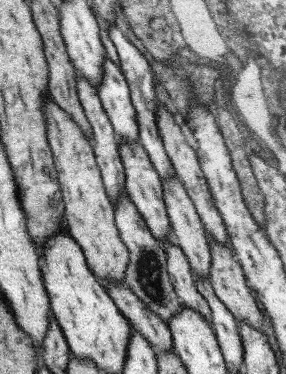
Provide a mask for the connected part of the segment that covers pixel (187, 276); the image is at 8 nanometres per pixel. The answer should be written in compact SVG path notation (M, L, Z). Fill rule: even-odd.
M174 240L163 243L168 263L168 276L175 293L183 304L201 312L210 325L211 310L208 301L197 291L194 273L187 256Z

